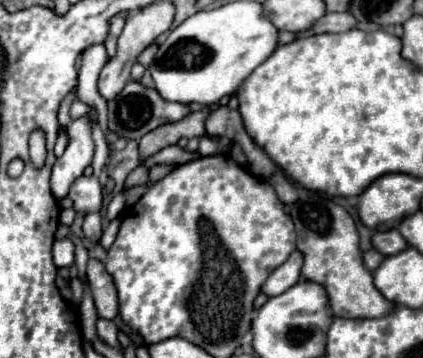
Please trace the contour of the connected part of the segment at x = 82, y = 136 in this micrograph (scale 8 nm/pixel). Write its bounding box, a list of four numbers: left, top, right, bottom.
[52,118,94,200]

